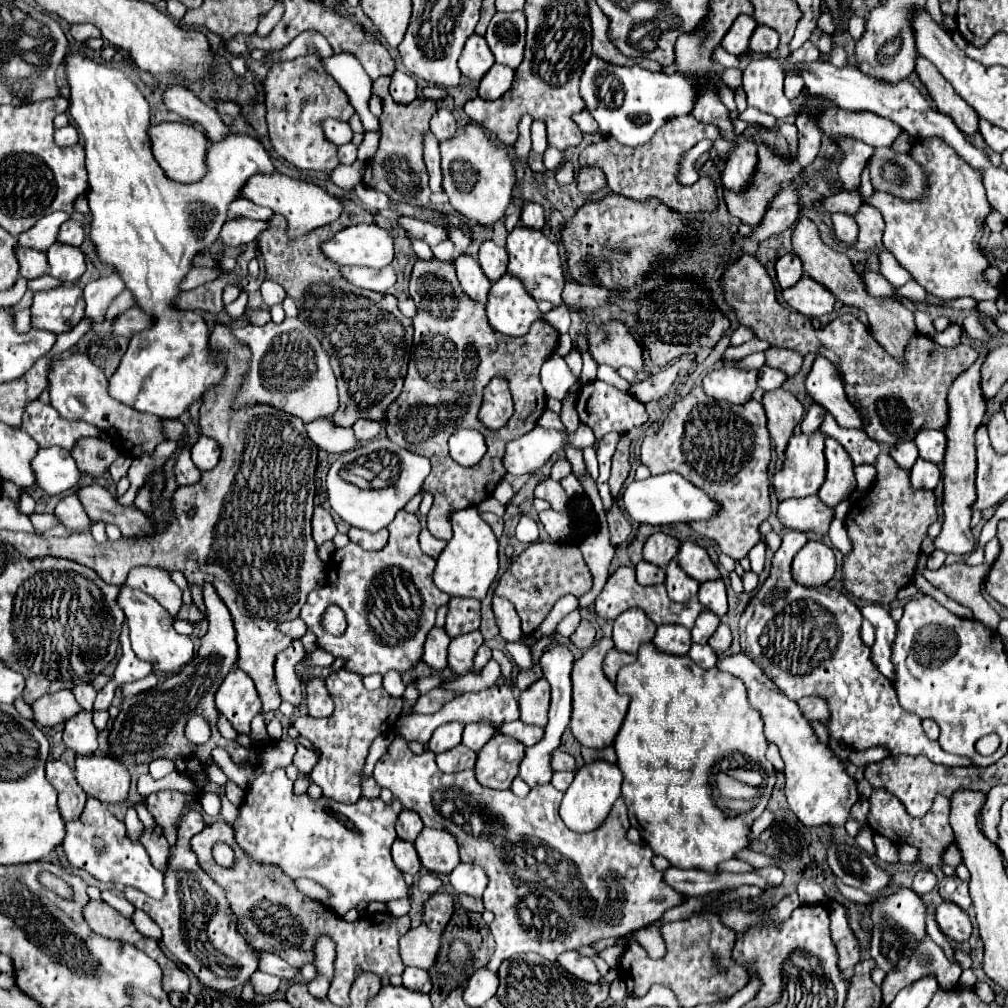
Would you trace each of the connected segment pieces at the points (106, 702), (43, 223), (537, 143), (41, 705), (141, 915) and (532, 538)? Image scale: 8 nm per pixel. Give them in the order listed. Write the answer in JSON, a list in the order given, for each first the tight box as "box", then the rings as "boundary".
[{"box":[95,681,115,709],"boundary":[[[109,681],[99,693],[97,693],[97,699],[95,699],[95,709],[109,709],[111,701],[113,701],[113,693],[115,693],[115,681]]]},{"box":[17,213,69,251],"boundary":[[[63,213],[45,215],[43,219],[39,219],[39,223],[35,223],[35,227],[31,227],[29,231],[23,231],[23,235],[17,237],[17,247],[31,247],[31,249],[47,251],[55,243],[61,223],[65,223],[67,219],[69,217]]]},{"box":[531,121,547,153],"boundary":[[[533,121],[531,126],[532,150],[543,153],[547,149],[547,137],[545,137],[545,125],[543,121]]]},{"box":[31,691,83,727],"boundary":[[[59,691],[59,693],[43,695],[31,705],[31,709],[35,713],[35,721],[43,727],[61,725],[67,719],[75,717],[79,711],[83,711],[73,691]]]},{"box":[131,909,161,939],"boundary":[[[135,909],[134,913],[131,916],[131,920],[135,925],[136,929],[143,936],[152,939],[161,938],[161,929],[144,911],[140,909]]]},{"box":[515,517,539,543],"boundary":[[[521,517],[515,535],[521,543],[535,543],[539,539],[539,527],[531,517]]]}]

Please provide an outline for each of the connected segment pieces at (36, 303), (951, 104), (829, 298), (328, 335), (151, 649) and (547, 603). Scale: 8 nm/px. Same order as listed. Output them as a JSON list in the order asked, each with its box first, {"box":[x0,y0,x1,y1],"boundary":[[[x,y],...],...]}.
[{"box":[31,285,83,335],"boundary":[[[77,285],[37,291],[31,305],[31,325],[59,335],[71,331],[83,319],[83,309],[83,291]]]},{"box":[915,55,979,135],"boundary":[[[917,55],[915,73],[925,83],[929,97],[935,101],[937,109],[949,115],[963,135],[975,135],[979,131],[979,117],[975,111],[955,93],[951,83],[947,83],[947,79],[933,67],[931,61]]]},{"box":[783,275,835,319],"boundary":[[[803,275],[797,285],[785,289],[783,299],[789,307],[811,319],[831,313],[835,305],[833,293],[815,279],[811,279],[809,275]]]},{"box":[257,199,413,427],"boundary":[[[343,199],[343,203],[343,215],[339,221],[299,239],[287,239],[287,223],[283,223],[281,215],[273,215],[269,227],[257,237],[257,243],[259,253],[265,259],[265,277],[287,291],[287,297],[291,297],[299,309],[297,317],[309,325],[329,353],[341,397],[333,421],[339,427],[351,427],[357,419],[385,419],[389,403],[403,387],[413,343],[413,325],[411,319],[399,311],[395,295],[353,287],[339,275],[339,267],[321,251],[321,243],[331,239],[343,227],[373,223],[373,215],[363,205],[347,199]]]},{"box":[117,585,193,675],"boundary":[[[123,585],[117,603],[121,605],[121,609],[127,617],[131,647],[141,661],[151,663],[153,669],[163,675],[171,675],[171,673],[181,671],[181,667],[193,659],[193,641],[187,635],[179,635],[173,629],[173,617],[169,615],[169,611],[163,605],[159,605],[159,601],[151,599],[149,595],[141,593],[137,589]]]},{"box":[495,543,593,633],"boundary":[[[535,543],[529,545],[517,559],[513,559],[511,567],[503,573],[497,583],[495,595],[509,599],[517,615],[521,617],[521,627],[525,633],[533,633],[547,613],[553,609],[555,601],[563,595],[581,597],[593,587],[593,575],[584,563],[581,551],[573,543]]]}]

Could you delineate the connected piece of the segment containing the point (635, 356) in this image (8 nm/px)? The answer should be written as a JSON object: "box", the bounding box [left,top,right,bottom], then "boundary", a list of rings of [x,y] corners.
{"box":[587,319,643,371],"boundary":[[[611,319],[605,325],[587,325],[589,331],[589,351],[597,363],[619,367],[631,367],[635,371],[643,369],[643,347],[637,337],[629,331],[629,327]]]}

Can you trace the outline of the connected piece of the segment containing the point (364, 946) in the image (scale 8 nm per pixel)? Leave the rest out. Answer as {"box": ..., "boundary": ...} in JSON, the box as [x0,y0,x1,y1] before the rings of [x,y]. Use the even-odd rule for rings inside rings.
{"box":[191,821,409,1007],"boundary":[[[215,821],[207,825],[201,833],[193,835],[191,847],[197,853],[199,867],[225,891],[229,907],[235,911],[237,931],[245,937],[245,941],[255,947],[257,951],[271,951],[281,955],[289,965],[301,967],[303,963],[313,961],[313,943],[319,935],[329,935],[337,943],[337,961],[335,961],[335,977],[329,987],[329,1001],[339,1007],[347,1007],[349,1001],[349,987],[355,979],[355,967],[361,965],[363,971],[377,973],[381,979],[391,975],[403,973],[403,961],[399,957],[397,941],[409,929],[409,917],[389,917],[389,913],[371,913],[363,915],[355,923],[347,923],[323,903],[313,901],[299,893],[293,885],[293,879],[287,877],[281,869],[277,875],[275,871],[265,871],[263,863],[253,863],[245,851],[235,841],[235,831],[225,821]],[[215,841],[223,841],[233,847],[237,855],[237,865],[231,869],[223,869],[215,865],[211,857],[211,847]]]}

